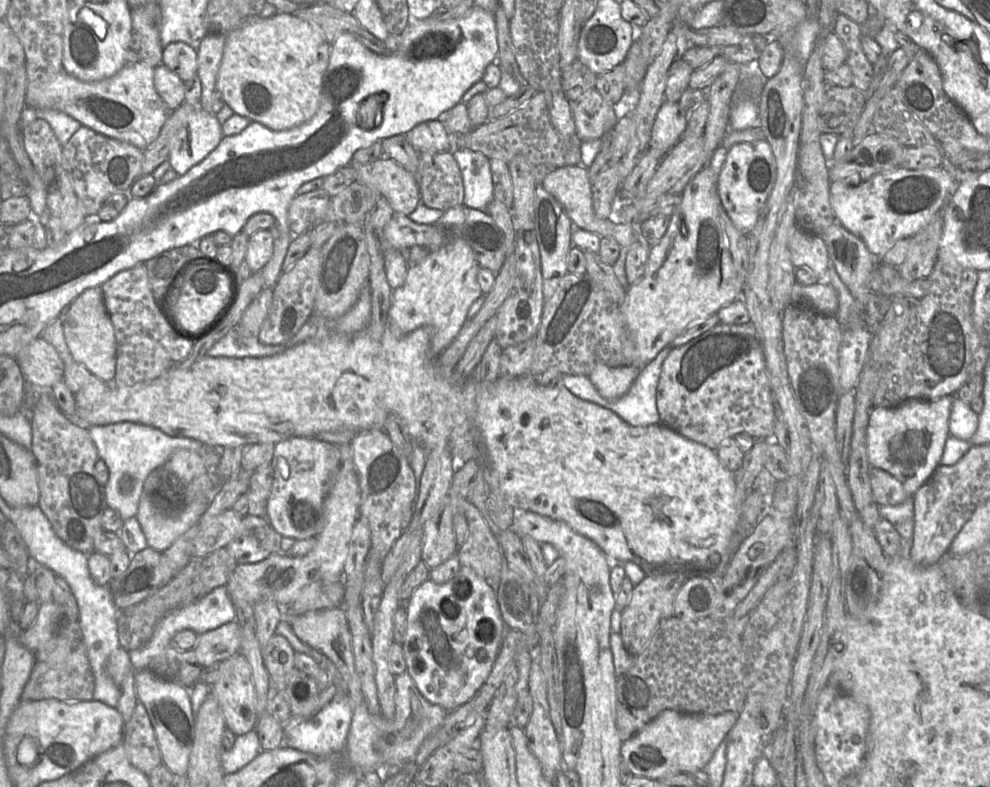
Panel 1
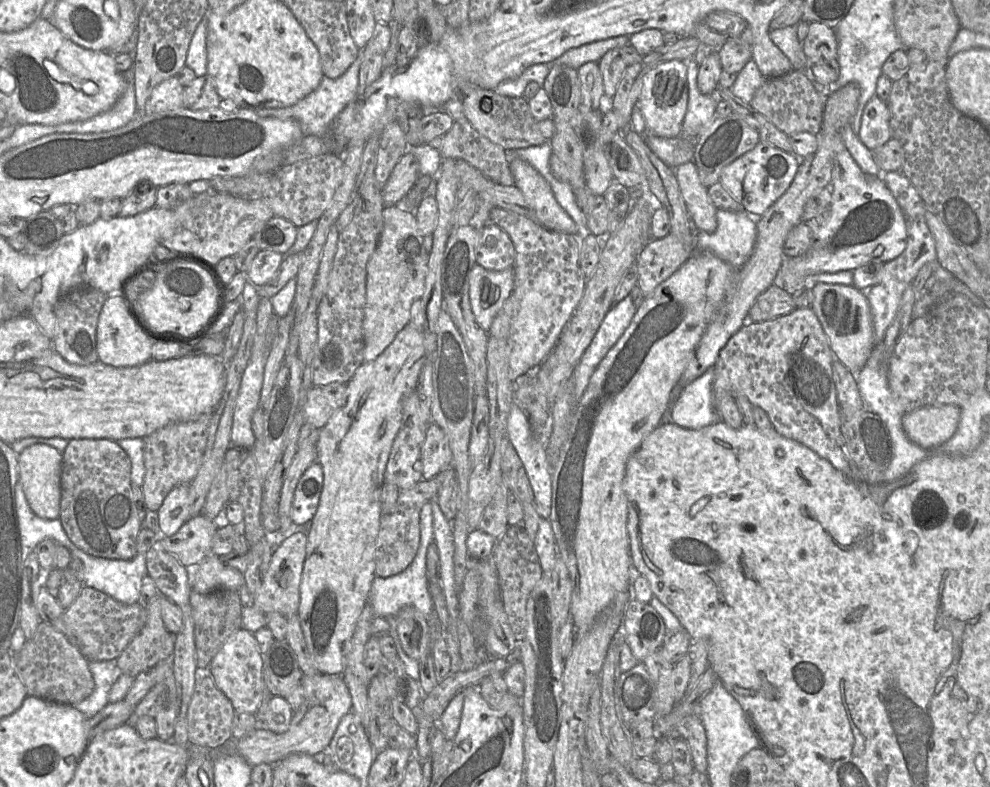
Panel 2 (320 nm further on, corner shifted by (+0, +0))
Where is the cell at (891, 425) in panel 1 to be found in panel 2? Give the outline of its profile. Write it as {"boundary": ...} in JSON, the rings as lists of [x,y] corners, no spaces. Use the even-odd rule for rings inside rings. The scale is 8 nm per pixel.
{"boundary":[[[952,404],[921,407],[907,412],[902,426],[910,441],[926,450],[933,450],[954,435],[960,411],[960,407]]]}

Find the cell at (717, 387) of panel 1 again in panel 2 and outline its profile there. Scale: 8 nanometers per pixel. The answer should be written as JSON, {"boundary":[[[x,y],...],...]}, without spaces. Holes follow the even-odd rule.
{"boundary":[[[810,307],[795,309],[769,321],[747,321],[728,340],[713,366],[715,406],[717,394],[731,394],[733,398],[735,395],[745,395],[753,406],[759,406],[767,413],[777,433],[808,447],[848,478],[860,481],[863,478],[860,469],[848,459],[845,450],[832,363],[829,340]]]}

